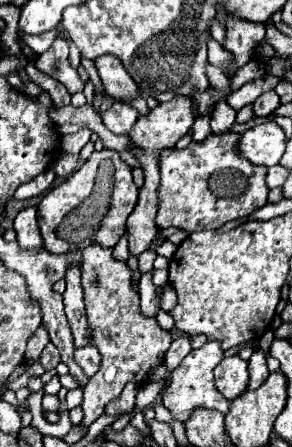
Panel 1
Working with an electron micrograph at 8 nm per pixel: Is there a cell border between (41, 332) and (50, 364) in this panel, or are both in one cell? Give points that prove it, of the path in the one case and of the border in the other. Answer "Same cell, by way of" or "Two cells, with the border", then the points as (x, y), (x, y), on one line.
Two cells, with the border (39, 361), (40, 356), (42, 356), (42, 352), (44, 351), (44, 348), (46, 348), (46, 346), (51, 341)

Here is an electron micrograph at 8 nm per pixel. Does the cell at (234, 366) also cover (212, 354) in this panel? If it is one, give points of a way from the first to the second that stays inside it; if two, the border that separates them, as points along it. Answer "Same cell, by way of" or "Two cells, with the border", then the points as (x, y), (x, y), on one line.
Two cells, with the border (225, 357), (213, 371), (215, 376), (214, 383), (216, 390), (220, 392), (220, 394), (224, 396), (226, 400), (230, 401)

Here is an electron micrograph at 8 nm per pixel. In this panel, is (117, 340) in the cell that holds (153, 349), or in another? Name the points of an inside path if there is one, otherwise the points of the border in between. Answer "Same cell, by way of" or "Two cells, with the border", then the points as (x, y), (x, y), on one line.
Same cell, by way of (148, 345)

